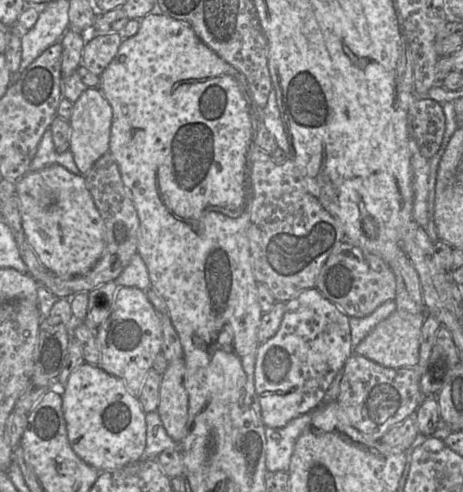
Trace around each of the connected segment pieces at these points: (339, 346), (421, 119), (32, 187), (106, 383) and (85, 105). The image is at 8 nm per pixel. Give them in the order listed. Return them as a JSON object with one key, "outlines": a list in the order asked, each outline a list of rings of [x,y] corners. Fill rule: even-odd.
{"outlines":[[[[308,289],[286,302],[285,313],[275,335],[259,344],[254,367],[254,386],[263,423],[279,429],[291,420],[319,407],[336,374],[352,354],[349,317],[316,289]]],[[[416,97],[410,108],[409,136],[415,139],[424,157],[430,159],[438,152],[444,132],[442,105],[428,97]]],[[[60,165],[27,172],[16,182],[16,195],[25,237],[48,271],[60,278],[71,278],[86,273],[96,264],[104,250],[104,224],[83,176],[74,175]]],[[[86,362],[69,376],[62,396],[67,435],[73,451],[98,472],[123,468],[143,458],[146,413],[123,380]]],[[[99,87],[87,88],[73,104],[69,120],[71,127],[69,150],[79,171],[87,174],[94,163],[109,152],[112,108]]]]}

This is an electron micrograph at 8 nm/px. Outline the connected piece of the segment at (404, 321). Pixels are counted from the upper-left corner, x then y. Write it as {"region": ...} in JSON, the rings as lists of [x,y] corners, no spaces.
{"region":[[[395,310],[390,316],[379,322],[353,349],[353,352],[387,368],[415,366],[419,361],[421,328],[426,316],[426,313]]]}

